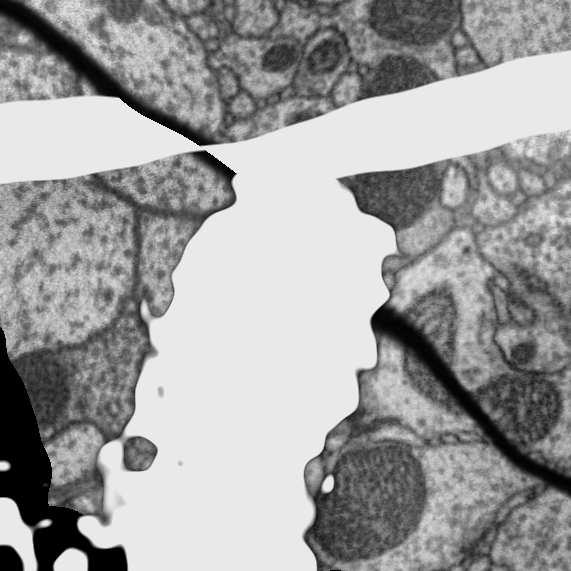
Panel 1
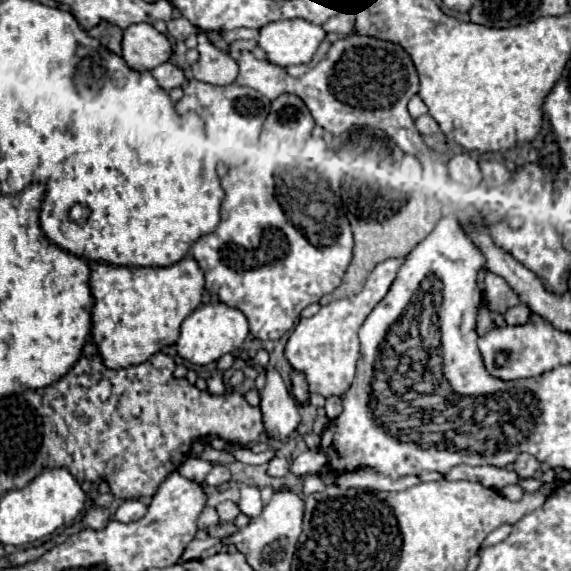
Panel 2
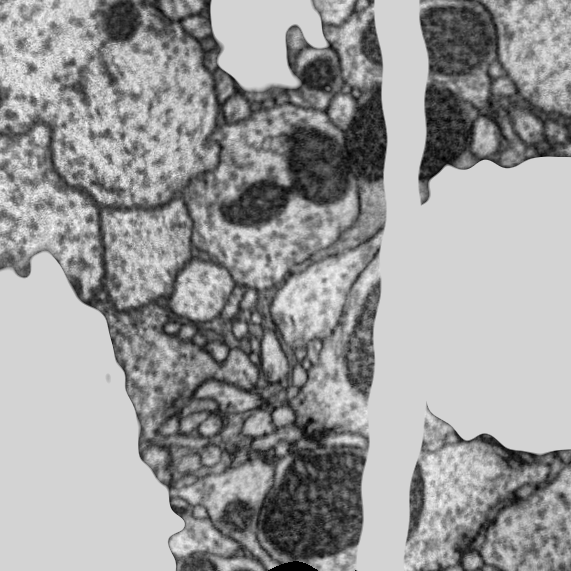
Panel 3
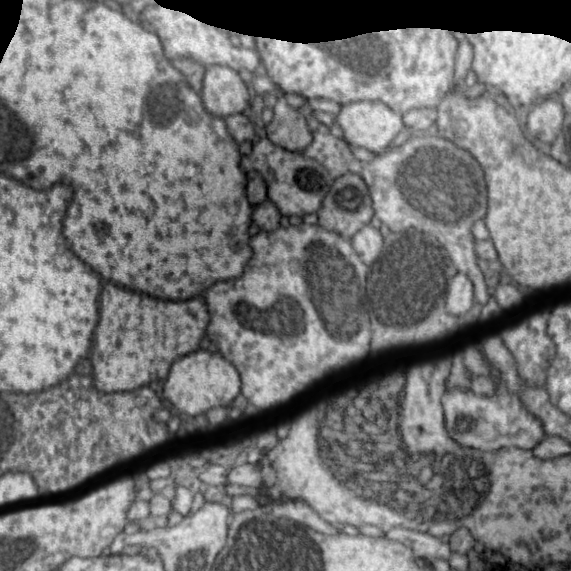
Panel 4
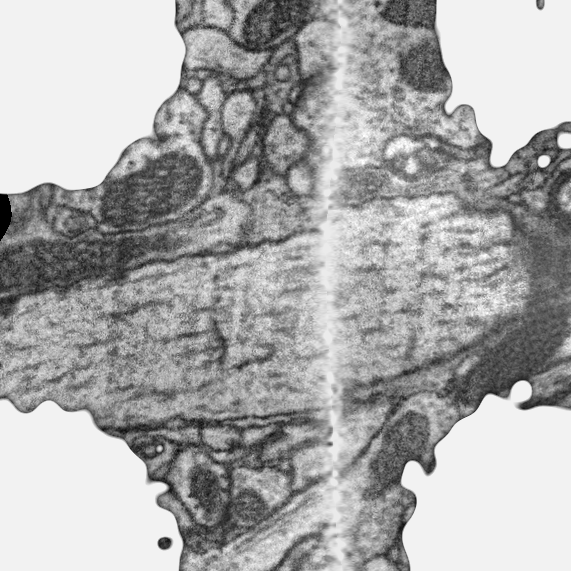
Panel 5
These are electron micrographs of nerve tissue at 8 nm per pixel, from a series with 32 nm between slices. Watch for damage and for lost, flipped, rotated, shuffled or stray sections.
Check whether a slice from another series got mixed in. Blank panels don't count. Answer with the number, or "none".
5

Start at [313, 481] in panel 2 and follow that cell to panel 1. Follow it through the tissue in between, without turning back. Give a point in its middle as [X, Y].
[332, 443]

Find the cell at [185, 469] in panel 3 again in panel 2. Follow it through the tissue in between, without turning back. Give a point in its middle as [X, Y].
[209, 518]

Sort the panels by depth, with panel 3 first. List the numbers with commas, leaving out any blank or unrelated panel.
3, 1, 4, 2

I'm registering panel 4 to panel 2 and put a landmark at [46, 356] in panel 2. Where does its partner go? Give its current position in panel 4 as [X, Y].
[37, 362]

